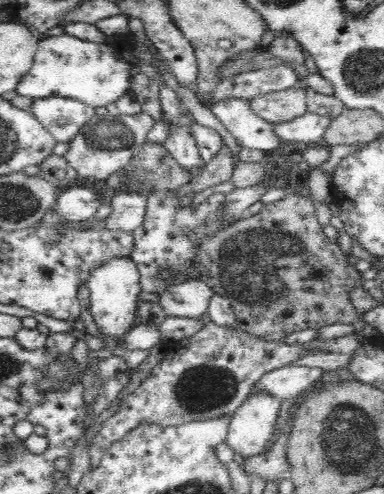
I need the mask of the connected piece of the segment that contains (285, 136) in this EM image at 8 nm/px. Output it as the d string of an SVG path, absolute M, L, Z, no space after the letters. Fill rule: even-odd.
M306 111L302 116L296 117L290 122L272 123L274 125L272 129L282 141L319 144L322 143L323 134L330 123L330 117Z

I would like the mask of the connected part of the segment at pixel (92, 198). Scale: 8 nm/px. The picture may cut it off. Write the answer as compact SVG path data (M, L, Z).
M68 187L61 189L56 204L52 206L62 217L70 222L93 220L94 214L103 201L97 193L87 187Z

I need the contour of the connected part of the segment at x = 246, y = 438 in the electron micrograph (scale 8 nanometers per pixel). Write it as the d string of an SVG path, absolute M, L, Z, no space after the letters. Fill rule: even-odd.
M264 391L250 392L249 397L231 416L225 443L233 449L235 454L244 457L262 454L265 446L269 445L273 440L273 432L281 406L282 399L278 399L278 397L270 393L264 393Z

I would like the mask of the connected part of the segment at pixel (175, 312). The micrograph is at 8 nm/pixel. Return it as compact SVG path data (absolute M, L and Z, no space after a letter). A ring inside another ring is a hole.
M198 279L172 285L159 294L159 305L168 317L199 319L206 316L215 292Z

